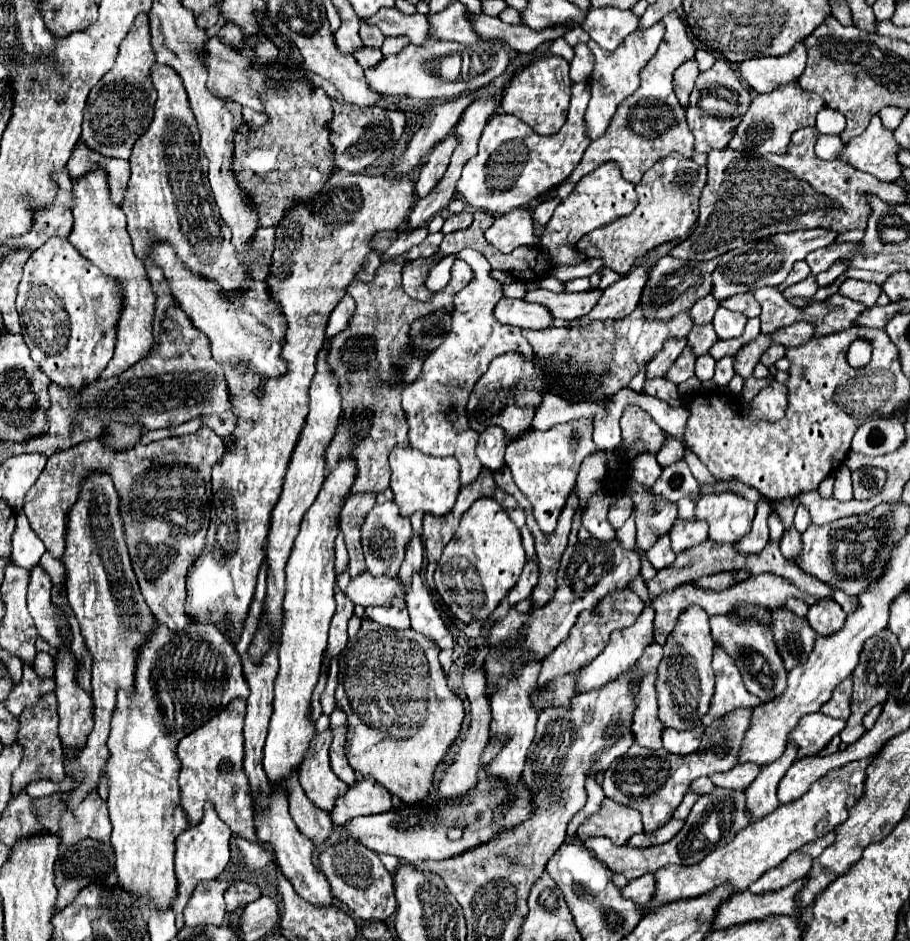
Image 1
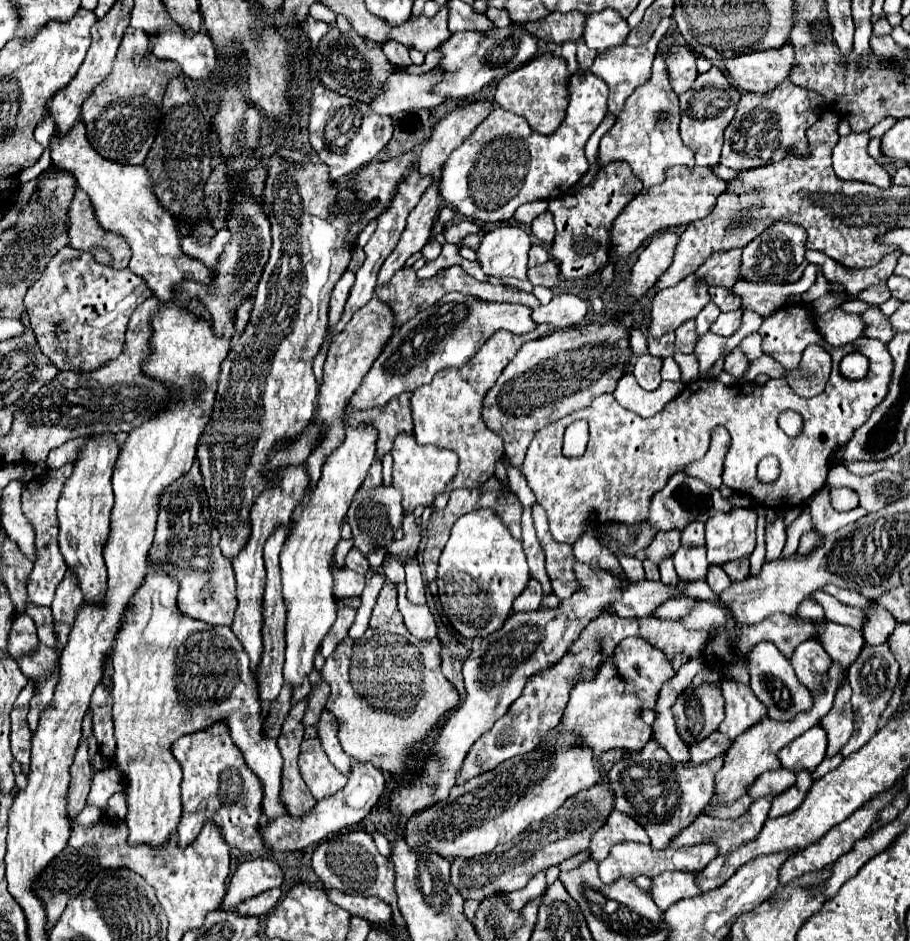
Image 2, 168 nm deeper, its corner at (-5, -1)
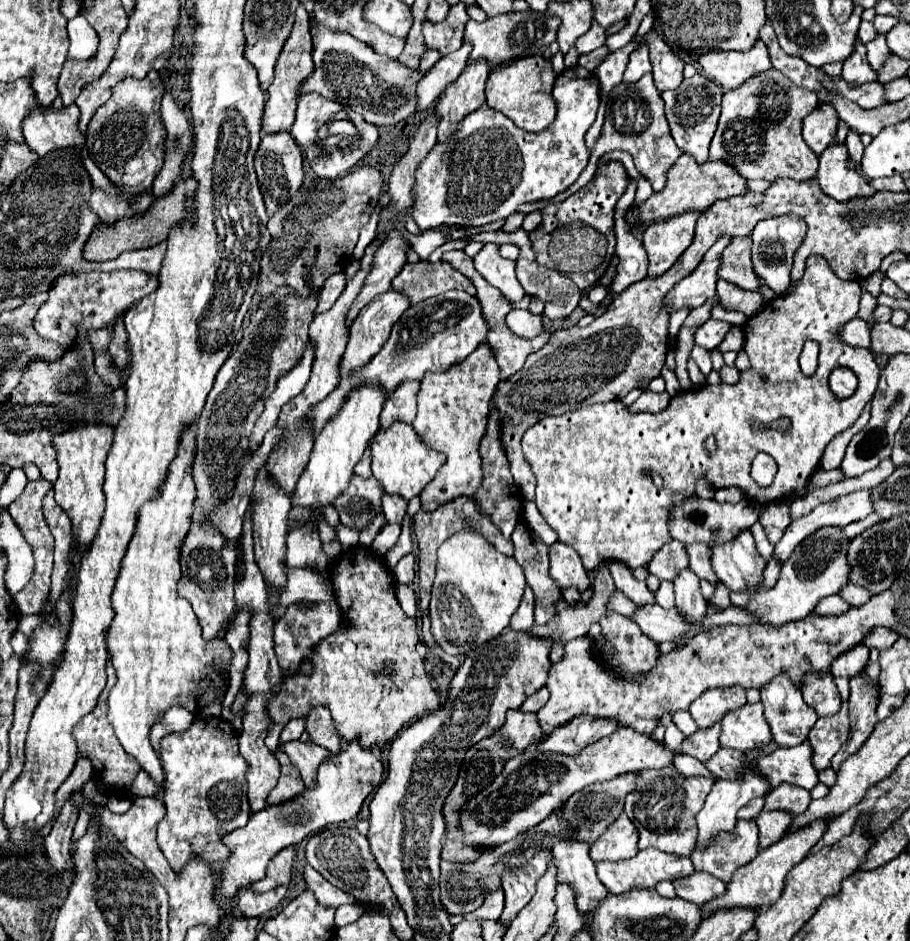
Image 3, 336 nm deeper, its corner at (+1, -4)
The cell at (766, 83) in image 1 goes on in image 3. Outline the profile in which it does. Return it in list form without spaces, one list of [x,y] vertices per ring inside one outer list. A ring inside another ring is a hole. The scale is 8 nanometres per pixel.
[[[757,41],[749,51],[711,51],[697,57],[703,75],[719,83],[723,89],[735,89],[749,77],[771,67],[769,51],[763,41]]]

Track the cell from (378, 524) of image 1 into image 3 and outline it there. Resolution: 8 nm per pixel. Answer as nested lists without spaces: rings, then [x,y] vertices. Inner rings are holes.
[[[353,475],[349,487],[333,501],[333,507],[345,525],[357,527],[361,531],[381,509],[381,495],[383,489],[375,477],[363,479]]]

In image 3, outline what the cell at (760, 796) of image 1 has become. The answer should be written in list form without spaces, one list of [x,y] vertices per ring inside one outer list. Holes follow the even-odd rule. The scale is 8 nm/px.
[[[741,821],[737,833],[725,833],[725,837],[717,837],[709,849],[695,849],[691,861],[697,871],[705,871],[723,881],[731,881],[733,873],[751,863],[757,849],[757,825],[753,821]]]

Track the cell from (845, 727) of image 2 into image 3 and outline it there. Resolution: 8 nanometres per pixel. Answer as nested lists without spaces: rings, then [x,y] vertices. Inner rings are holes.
[[[843,703],[837,715],[817,719],[815,727],[809,733],[815,769],[823,771],[831,767],[831,757],[843,747],[847,739],[849,739],[849,717],[847,717],[847,703]]]

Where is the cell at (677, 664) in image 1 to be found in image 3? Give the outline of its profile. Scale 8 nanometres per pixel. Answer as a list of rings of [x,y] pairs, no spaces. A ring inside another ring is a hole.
[[[713,725],[713,729],[699,729],[695,735],[687,737],[683,741],[679,751],[705,763],[705,761],[709,761],[713,757],[713,753],[719,751],[719,747],[721,747],[719,735],[721,735],[719,725]]]

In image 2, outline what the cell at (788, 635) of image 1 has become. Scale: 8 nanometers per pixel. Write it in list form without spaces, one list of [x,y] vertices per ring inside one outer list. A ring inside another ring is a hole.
[[[811,638],[795,648],[791,656],[791,664],[801,684],[805,684],[809,690],[819,690],[819,682],[823,682],[831,658],[823,650],[821,642],[817,638]]]

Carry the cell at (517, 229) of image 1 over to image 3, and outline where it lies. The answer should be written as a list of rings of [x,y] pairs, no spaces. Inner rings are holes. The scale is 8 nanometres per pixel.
[[[483,245],[481,253],[475,257],[475,269],[501,291],[507,301],[523,299],[525,291],[515,277],[515,261],[503,259],[497,253],[497,245]]]

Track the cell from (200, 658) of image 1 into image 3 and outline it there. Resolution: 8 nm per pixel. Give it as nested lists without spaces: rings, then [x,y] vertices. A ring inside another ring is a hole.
[[[187,429],[181,435],[177,455],[173,463],[169,465],[169,473],[163,481],[163,487],[159,489],[159,495],[147,501],[139,511],[137,511],[137,527],[135,533],[129,541],[127,553],[121,561],[121,571],[113,589],[113,609],[115,609],[115,619],[109,629],[109,655],[111,663],[117,673],[117,683],[111,689],[109,695],[109,723],[115,729],[117,739],[121,741],[125,753],[135,757],[145,769],[153,781],[163,783],[163,767],[157,763],[157,753],[153,751],[149,743],[149,729],[155,725],[155,719],[163,715],[167,709],[173,705],[181,705],[189,709],[191,713],[201,713],[205,705],[209,705],[209,689],[211,689],[211,701],[217,697],[219,689],[223,687],[221,679],[221,669],[229,667],[231,661],[231,649],[223,641],[205,641],[201,637],[201,625],[191,609],[191,603],[177,593],[177,585],[181,579],[181,545],[185,541],[185,535],[191,525],[191,515],[195,509],[195,483],[193,483],[193,459],[195,459],[195,431]]]

